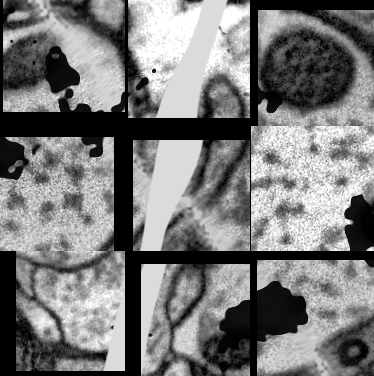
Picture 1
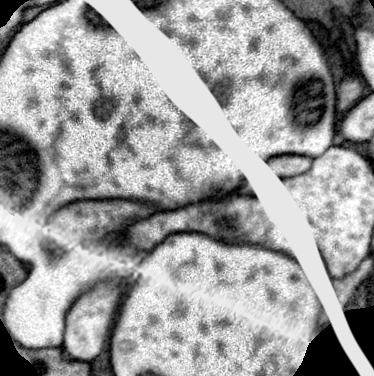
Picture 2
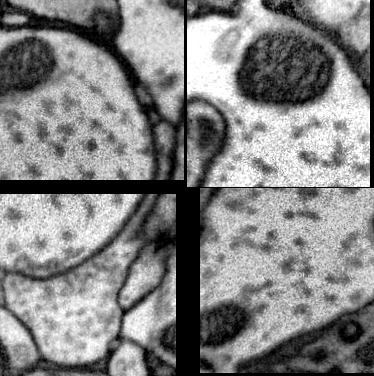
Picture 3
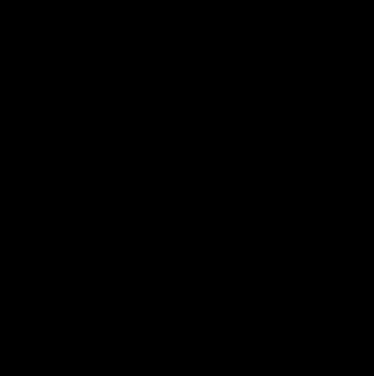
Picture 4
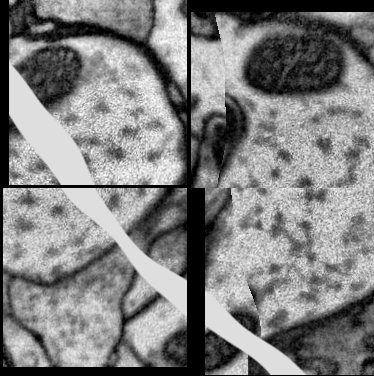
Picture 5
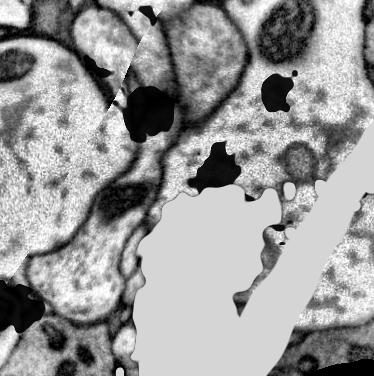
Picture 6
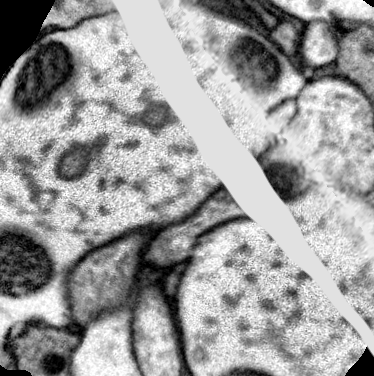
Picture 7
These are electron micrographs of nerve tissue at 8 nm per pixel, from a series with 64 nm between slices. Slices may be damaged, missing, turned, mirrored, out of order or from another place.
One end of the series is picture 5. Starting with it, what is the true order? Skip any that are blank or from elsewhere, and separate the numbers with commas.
5, 3, 1, 2, 7, 6

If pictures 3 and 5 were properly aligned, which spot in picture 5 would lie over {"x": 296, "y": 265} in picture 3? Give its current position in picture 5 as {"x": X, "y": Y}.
{"x": 300, "y": 250}

